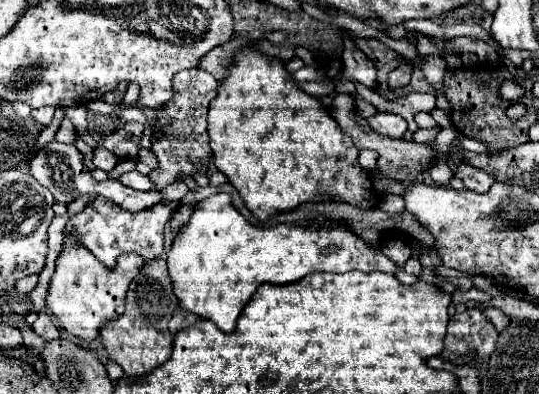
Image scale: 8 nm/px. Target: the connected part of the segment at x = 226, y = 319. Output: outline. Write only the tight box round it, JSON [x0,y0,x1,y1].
[167,193,397,333]

